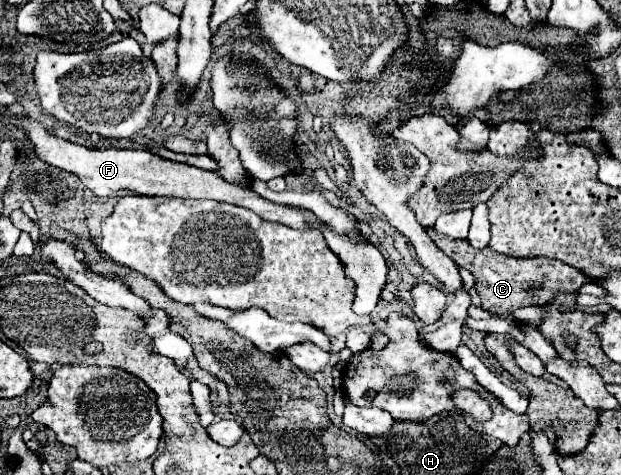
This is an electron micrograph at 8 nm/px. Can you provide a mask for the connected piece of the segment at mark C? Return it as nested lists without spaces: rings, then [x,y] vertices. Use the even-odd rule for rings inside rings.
[[[427,227],[425,231],[435,241],[435,245],[457,263],[457,267],[471,271],[471,275],[475,277],[475,289],[481,297],[481,307],[499,319],[513,321],[513,317],[511,317],[513,309],[527,307],[527,305],[551,303],[559,293],[577,291],[581,285],[593,281],[591,277],[587,277],[585,273],[581,273],[579,269],[575,269],[563,261],[555,261],[555,259],[547,259],[547,257],[523,257],[523,259],[507,257],[507,255],[493,251],[491,247],[473,249],[467,241],[449,239],[447,235],[437,233],[433,227]],[[529,289],[535,289],[537,293],[527,295]]]

